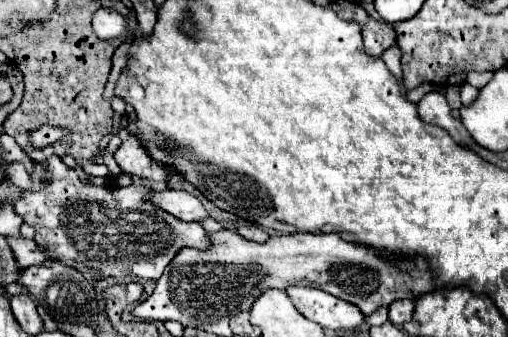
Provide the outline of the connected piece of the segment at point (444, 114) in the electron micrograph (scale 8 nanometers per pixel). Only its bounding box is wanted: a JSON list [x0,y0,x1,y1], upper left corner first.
[418,91,472,145]

